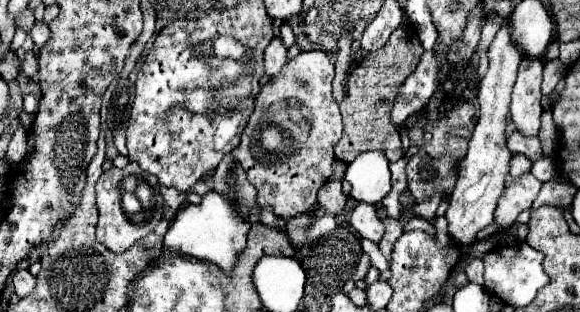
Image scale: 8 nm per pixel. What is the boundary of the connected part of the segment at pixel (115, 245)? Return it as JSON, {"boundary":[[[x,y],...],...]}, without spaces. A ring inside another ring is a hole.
{"boundary":[[[129,163],[125,169],[109,169],[101,175],[99,183],[97,183],[97,207],[99,207],[99,223],[97,223],[97,241],[103,243],[111,253],[121,253],[121,251],[127,251],[135,241],[143,239],[145,235],[149,235],[157,221],[163,217],[163,197],[159,193],[159,181],[157,177],[151,177],[147,175],[147,181],[153,185],[153,201],[149,207],[143,207],[139,209],[137,213],[127,213],[125,207],[123,207],[123,179],[125,177],[143,177],[145,171],[137,165],[137,163]],[[161,209],[161,213],[159,213]],[[157,211],[157,213],[153,213]]]}

